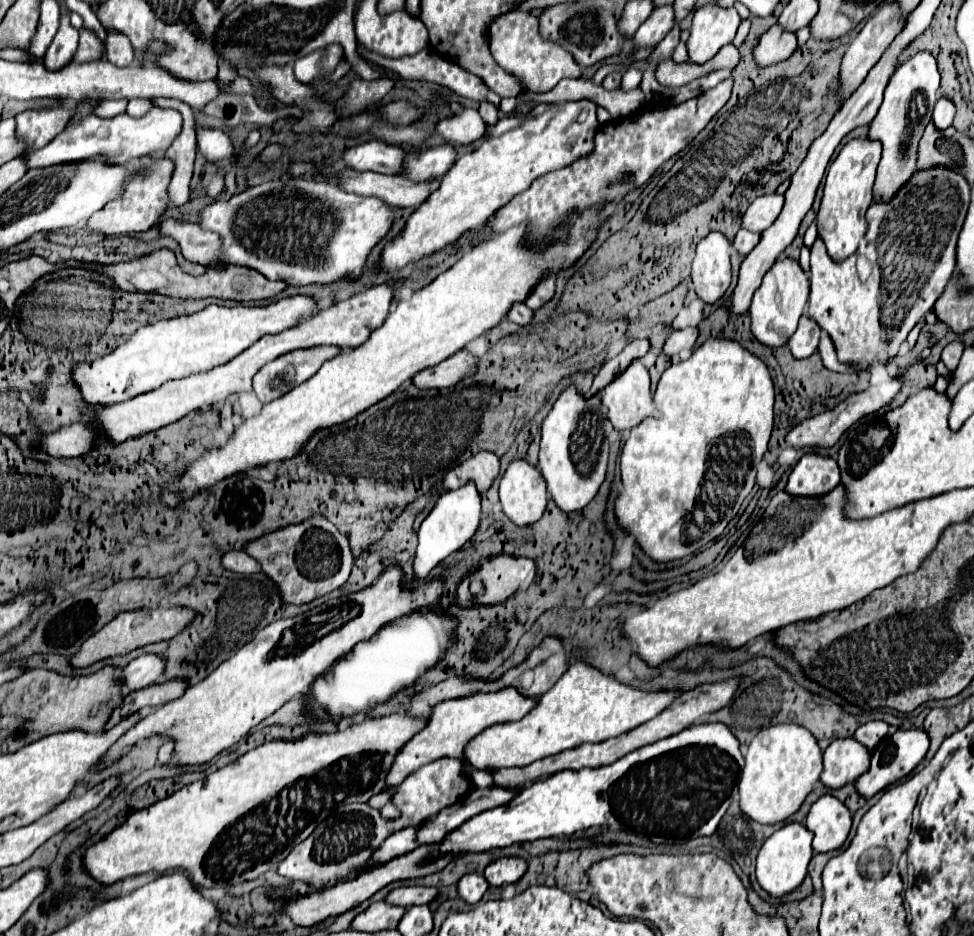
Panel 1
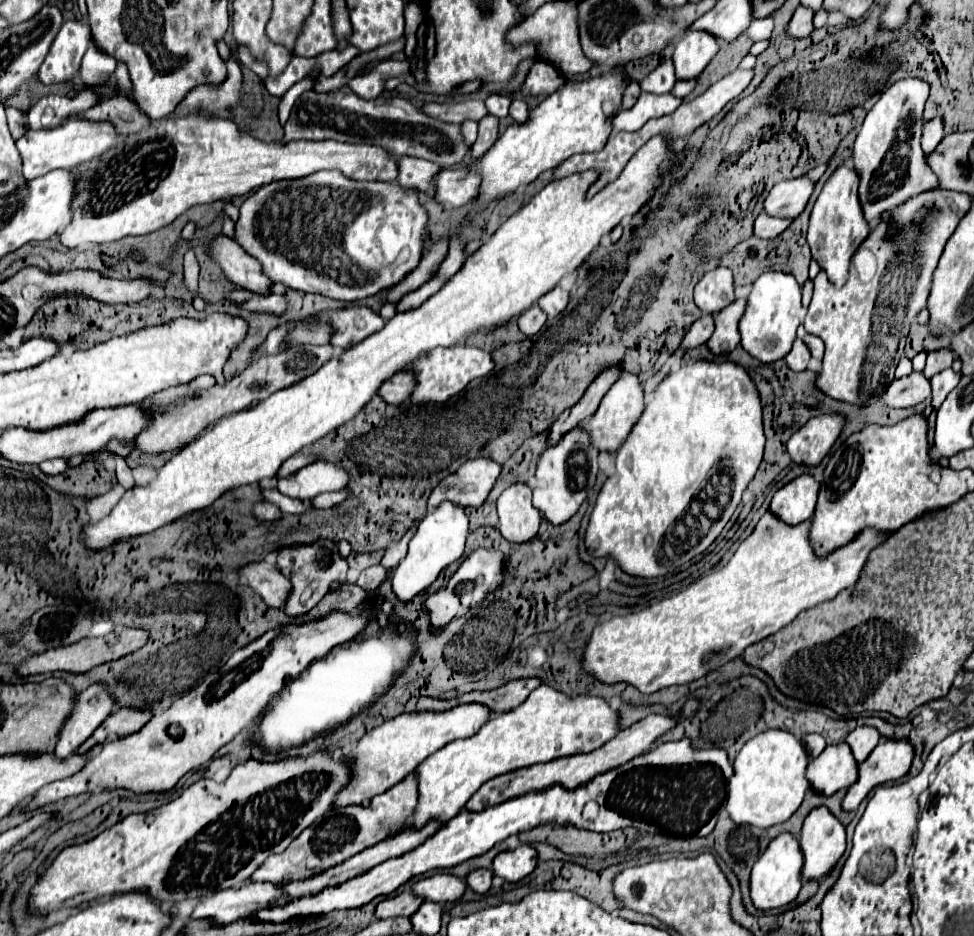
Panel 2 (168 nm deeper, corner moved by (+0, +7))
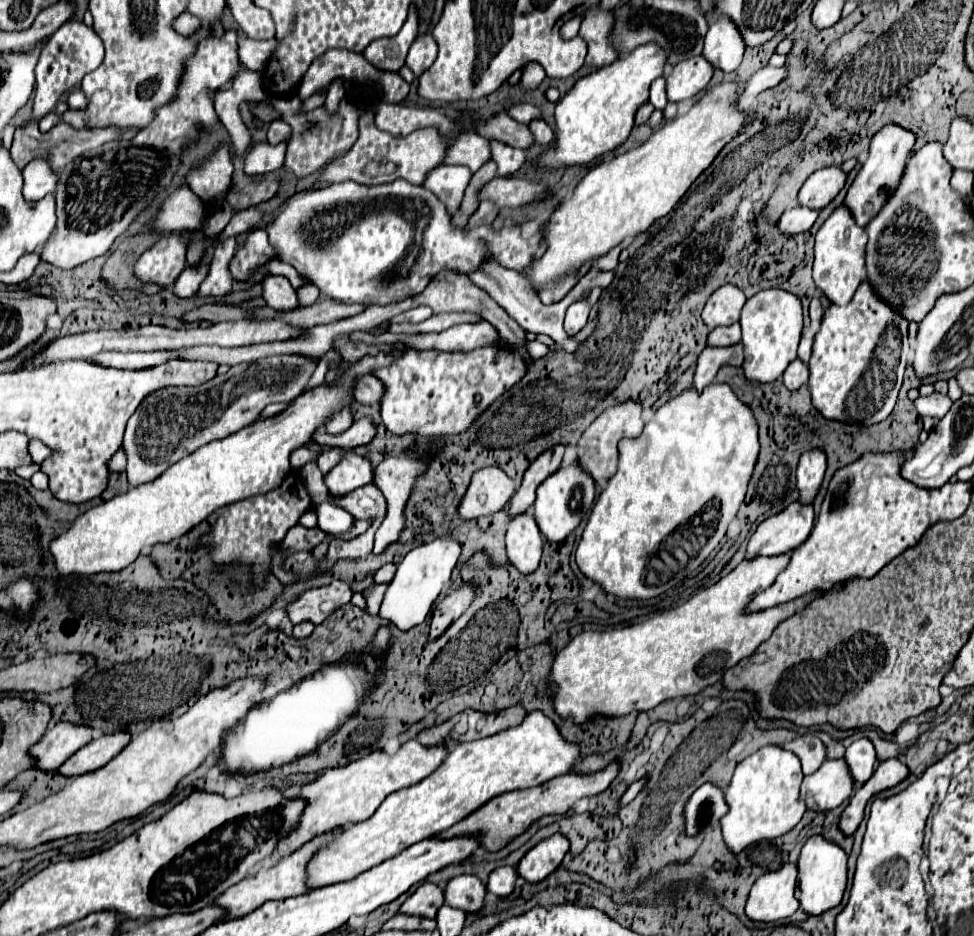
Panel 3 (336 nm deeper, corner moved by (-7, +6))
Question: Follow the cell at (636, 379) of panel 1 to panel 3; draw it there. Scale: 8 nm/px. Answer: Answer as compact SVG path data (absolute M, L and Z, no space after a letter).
M627 400L621 404L615 404L607 408L603 414L599 414L593 424L583 432L579 444L577 444L577 456L579 462L583 462L583 468L591 472L595 482L603 482L605 478L611 478L617 470L619 462L619 450L617 444L621 438L635 438L643 430L643 418L641 418L641 404L635 400Z

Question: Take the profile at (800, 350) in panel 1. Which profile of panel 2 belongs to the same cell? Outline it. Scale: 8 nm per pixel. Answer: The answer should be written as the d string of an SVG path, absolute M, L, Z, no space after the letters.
M796 339L794 341L794 347L792 347L792 351L784 357L784 361L786 361L786 365L792 369L792 371L804 371L806 367L808 367L808 361L810 361L810 357L808 357L808 347L800 341L800 339Z

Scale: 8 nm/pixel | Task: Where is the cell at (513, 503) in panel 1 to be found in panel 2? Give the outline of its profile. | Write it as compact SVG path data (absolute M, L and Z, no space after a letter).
M516 483L510 485L498 499L500 533L510 543L528 543L540 527L540 513L532 505L532 489Z

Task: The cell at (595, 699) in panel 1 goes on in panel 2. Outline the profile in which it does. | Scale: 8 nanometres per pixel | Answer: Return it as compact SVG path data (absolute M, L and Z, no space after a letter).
M540 685L530 693L524 705L518 705L512 713L500 713L500 717L490 715L478 733L468 739L452 741L422 761L414 769L418 783L418 805L412 817L408 817L390 835L398 835L408 829L422 829L430 821L440 821L446 825L486 781L536 763L590 753L610 741L616 733L618 715L602 697L570 699L564 697L564 693L554 693L554 689L544 689L544 685Z

